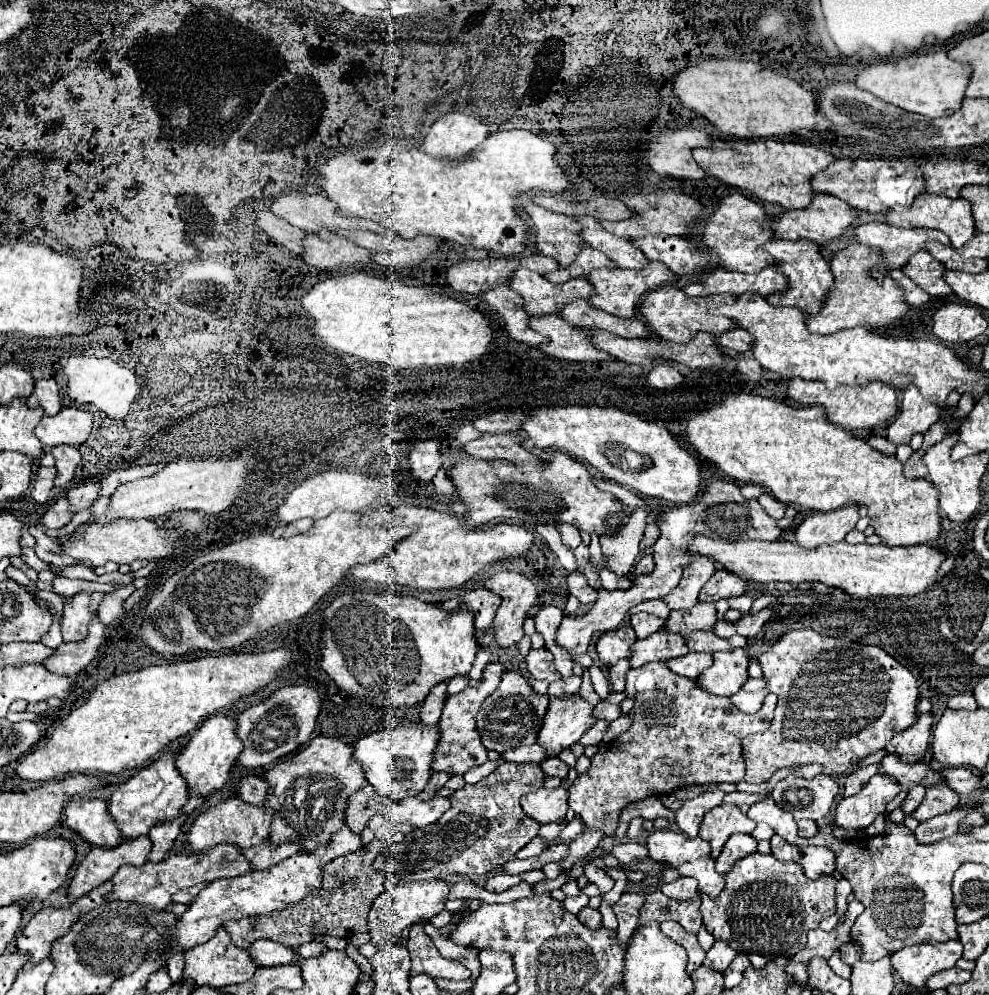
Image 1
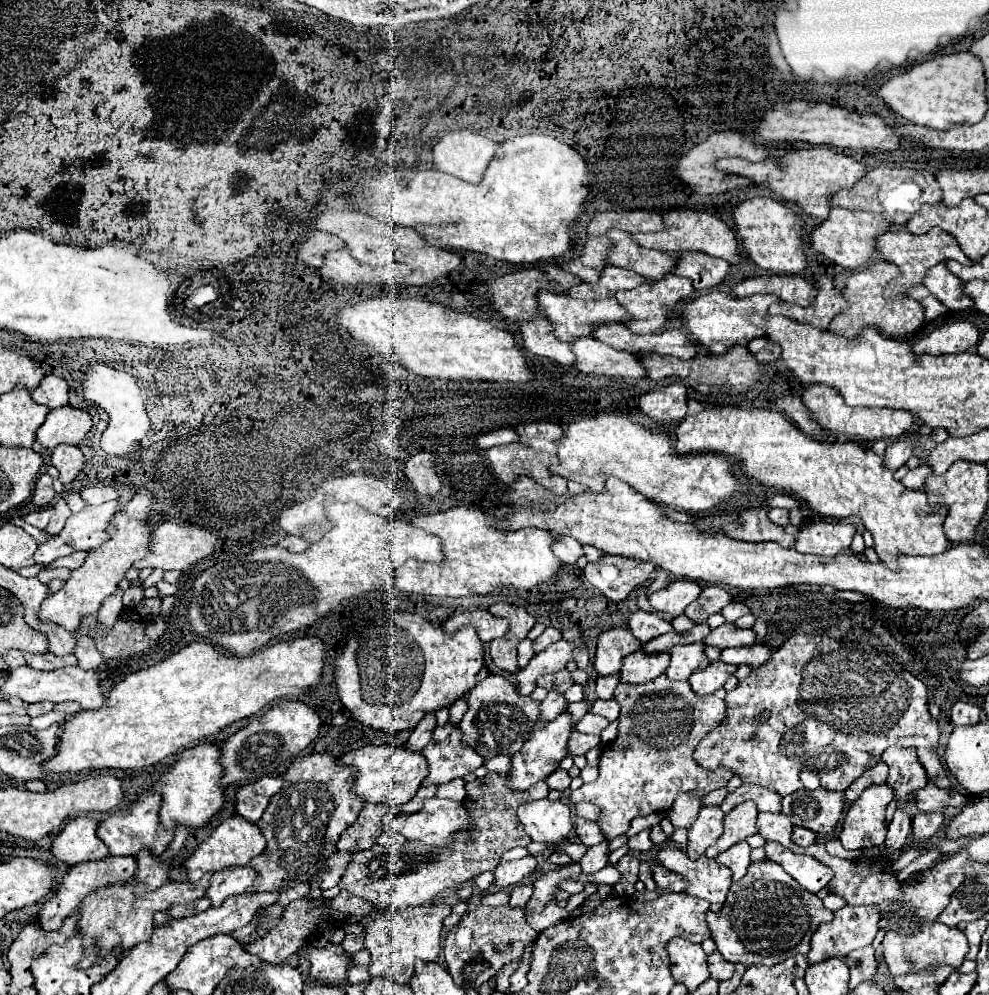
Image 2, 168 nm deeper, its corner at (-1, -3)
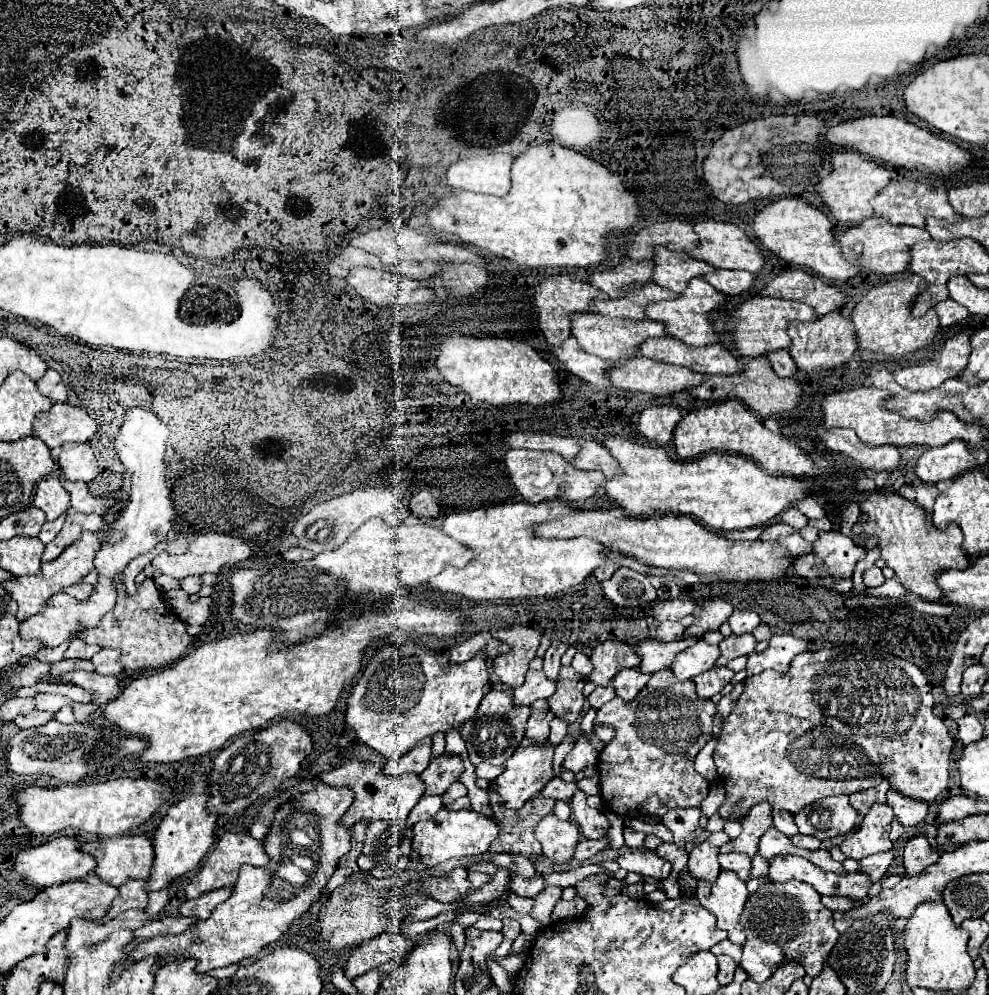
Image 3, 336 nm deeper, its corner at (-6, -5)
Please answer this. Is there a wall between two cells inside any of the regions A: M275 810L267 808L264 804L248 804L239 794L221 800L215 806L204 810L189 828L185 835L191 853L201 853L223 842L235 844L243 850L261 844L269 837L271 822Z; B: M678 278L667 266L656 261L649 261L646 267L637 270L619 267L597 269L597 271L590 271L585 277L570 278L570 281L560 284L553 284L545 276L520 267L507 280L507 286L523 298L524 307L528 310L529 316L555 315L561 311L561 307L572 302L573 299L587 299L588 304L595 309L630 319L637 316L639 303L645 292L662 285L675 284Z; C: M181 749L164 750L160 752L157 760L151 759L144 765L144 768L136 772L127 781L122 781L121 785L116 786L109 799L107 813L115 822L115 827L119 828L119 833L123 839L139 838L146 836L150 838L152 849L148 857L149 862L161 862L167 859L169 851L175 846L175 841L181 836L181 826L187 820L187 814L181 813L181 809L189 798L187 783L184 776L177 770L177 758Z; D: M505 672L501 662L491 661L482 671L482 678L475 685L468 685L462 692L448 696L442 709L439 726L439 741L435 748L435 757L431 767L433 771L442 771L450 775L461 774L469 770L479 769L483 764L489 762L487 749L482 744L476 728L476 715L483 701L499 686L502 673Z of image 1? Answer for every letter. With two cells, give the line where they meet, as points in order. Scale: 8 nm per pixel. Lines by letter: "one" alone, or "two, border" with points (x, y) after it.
A: one
B: two, border (585, 276), (594, 292), (588, 299)
C: two, border (180, 812), (176, 817), (168, 821), (155, 823), (147, 831), (147, 834)
D: one

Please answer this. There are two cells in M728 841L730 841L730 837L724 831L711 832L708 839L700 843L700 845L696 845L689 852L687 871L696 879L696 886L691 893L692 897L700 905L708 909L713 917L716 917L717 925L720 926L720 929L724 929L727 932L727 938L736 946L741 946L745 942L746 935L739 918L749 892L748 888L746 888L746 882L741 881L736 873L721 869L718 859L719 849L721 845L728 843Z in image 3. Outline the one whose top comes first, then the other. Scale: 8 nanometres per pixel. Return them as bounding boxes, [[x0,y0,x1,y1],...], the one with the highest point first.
[[687,831,730,880],[691,869,749,946]]

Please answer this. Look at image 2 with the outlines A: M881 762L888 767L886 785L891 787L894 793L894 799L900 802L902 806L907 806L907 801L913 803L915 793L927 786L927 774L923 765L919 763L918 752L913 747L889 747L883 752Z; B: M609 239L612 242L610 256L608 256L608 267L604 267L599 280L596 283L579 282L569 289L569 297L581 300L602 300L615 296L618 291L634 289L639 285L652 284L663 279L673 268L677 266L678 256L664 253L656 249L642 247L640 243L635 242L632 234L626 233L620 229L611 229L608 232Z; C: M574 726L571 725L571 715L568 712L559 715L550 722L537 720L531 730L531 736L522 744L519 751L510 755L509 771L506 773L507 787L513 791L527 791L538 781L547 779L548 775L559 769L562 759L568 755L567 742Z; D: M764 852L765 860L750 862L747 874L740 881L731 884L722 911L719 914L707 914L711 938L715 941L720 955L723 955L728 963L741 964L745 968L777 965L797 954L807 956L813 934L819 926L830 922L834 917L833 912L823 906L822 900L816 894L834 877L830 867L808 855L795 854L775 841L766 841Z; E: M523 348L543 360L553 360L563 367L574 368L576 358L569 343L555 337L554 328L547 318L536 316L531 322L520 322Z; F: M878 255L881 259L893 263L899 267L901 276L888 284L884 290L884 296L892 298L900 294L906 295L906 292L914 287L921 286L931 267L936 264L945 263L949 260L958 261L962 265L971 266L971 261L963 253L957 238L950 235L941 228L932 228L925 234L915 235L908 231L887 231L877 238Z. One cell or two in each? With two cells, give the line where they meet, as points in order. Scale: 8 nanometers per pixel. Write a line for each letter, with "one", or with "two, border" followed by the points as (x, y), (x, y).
A: one
B: two, border (610, 264), (633, 270), (654, 281)
C: one
D: two, border (766, 859), (769, 858), (777, 862), (804, 888), (815, 894)
E: one
F: one

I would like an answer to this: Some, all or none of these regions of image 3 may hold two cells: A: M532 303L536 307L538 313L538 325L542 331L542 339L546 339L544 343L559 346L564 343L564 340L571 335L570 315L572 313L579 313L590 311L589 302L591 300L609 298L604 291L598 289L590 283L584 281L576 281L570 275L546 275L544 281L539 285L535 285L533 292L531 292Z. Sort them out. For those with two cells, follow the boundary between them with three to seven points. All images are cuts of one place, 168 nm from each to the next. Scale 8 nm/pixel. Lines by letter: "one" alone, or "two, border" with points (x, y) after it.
A: one

